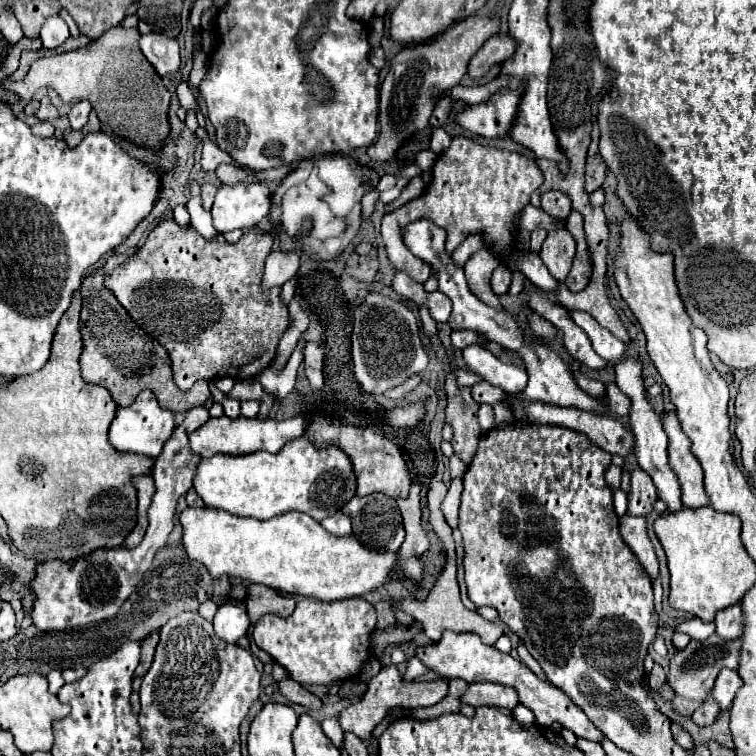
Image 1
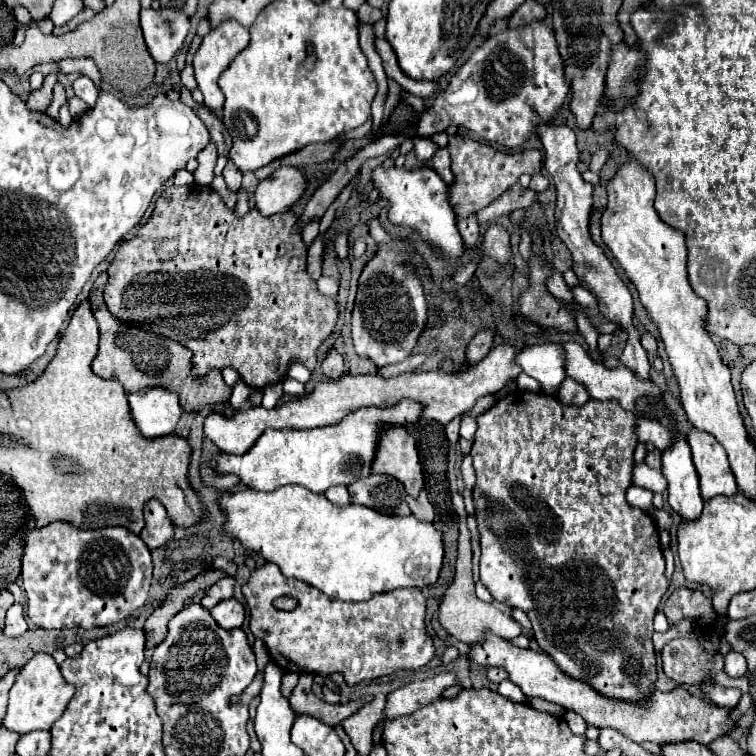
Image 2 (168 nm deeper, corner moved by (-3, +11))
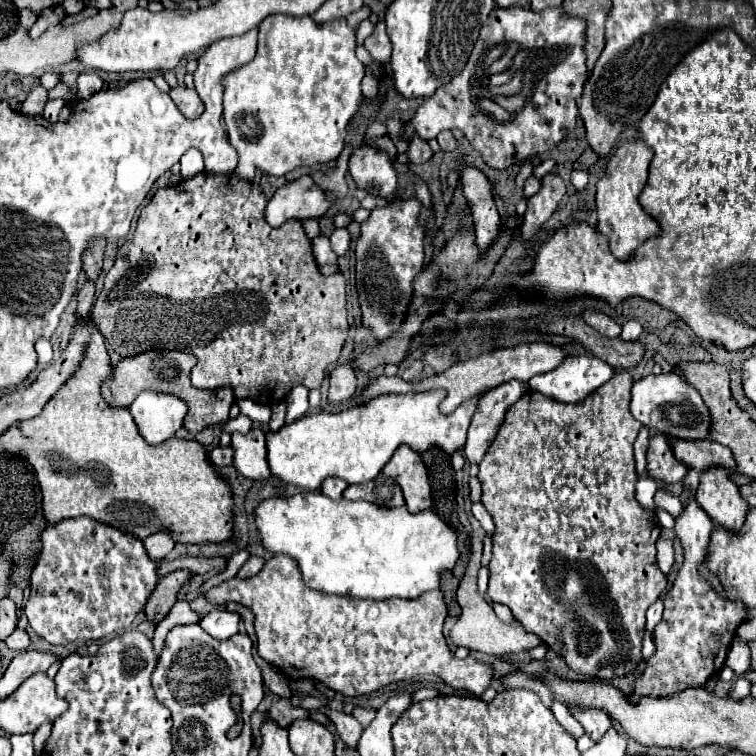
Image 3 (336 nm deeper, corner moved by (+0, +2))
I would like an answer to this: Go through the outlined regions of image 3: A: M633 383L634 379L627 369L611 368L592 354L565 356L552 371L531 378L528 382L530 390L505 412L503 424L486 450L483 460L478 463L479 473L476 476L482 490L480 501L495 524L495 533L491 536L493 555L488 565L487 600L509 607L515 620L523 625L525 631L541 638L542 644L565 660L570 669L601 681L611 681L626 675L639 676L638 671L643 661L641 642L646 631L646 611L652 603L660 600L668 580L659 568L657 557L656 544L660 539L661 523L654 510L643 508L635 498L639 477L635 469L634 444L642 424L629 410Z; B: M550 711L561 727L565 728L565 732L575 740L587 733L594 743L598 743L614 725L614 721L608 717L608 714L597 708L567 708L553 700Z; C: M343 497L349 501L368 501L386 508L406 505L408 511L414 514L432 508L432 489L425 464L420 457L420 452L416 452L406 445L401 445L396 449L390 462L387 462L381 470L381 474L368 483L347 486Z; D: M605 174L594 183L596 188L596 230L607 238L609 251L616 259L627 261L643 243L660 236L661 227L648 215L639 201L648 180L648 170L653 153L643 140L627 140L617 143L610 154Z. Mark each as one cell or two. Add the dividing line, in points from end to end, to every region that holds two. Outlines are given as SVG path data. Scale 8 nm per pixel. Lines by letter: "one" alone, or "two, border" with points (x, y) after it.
A: two, border (615, 369), (607, 381), (576, 403), (561, 402), (535, 389), (530, 390)
B: two, border (570, 708), (570, 712), (582, 726), (585, 733)
C: two, border (381, 474), (390, 476), (396, 482), (400, 487), (406, 504)
D: one

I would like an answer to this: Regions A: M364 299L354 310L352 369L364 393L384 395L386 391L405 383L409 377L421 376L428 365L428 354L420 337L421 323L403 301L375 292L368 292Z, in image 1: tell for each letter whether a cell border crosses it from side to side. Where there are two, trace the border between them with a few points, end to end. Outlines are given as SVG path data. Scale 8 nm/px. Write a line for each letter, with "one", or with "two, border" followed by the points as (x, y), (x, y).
A: one

